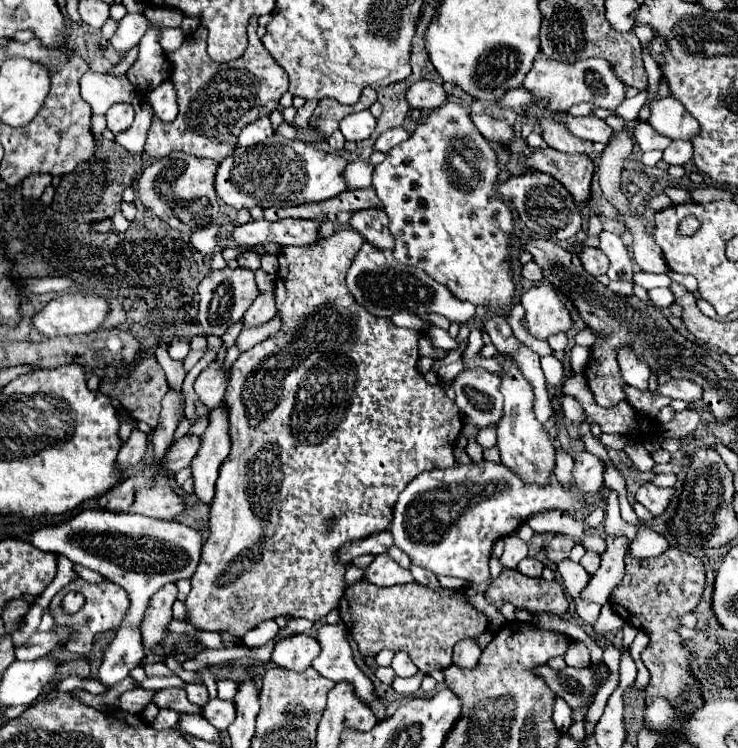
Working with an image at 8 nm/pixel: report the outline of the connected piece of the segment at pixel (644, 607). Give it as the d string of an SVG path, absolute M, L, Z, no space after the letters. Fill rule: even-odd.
M670 547L658 557L652 559L632 559L626 555L626 575L622 583L612 591L610 605L612 609L638 631L644 631L650 637L648 647L642 653L642 661L650 671L650 683L644 691L644 701L654 697L664 697L680 711L680 715L690 715L704 705L702 685L694 679L690 671L690 661L694 653L686 649L684 639L678 633L680 617L692 613L700 603L706 583L706 567L700 557ZM696 683L696 689L694 689Z

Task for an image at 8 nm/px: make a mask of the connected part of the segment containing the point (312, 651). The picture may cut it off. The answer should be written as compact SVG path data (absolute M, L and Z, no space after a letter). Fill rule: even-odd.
M294 635L280 643L276 643L270 661L278 667L292 669L292 671L306 671L312 663L312 659L318 655L320 647L318 641L310 635Z

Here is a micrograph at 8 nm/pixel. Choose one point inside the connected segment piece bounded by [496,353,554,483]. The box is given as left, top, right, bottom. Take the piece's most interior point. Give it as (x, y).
(523, 443)

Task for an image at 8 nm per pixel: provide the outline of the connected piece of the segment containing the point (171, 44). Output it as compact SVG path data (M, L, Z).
M166 27L166 31L162 31L160 43L162 43L162 49L166 53L170 53L170 51L176 51L184 43L184 39L186 39L186 35L182 33L182 29L168 29Z

